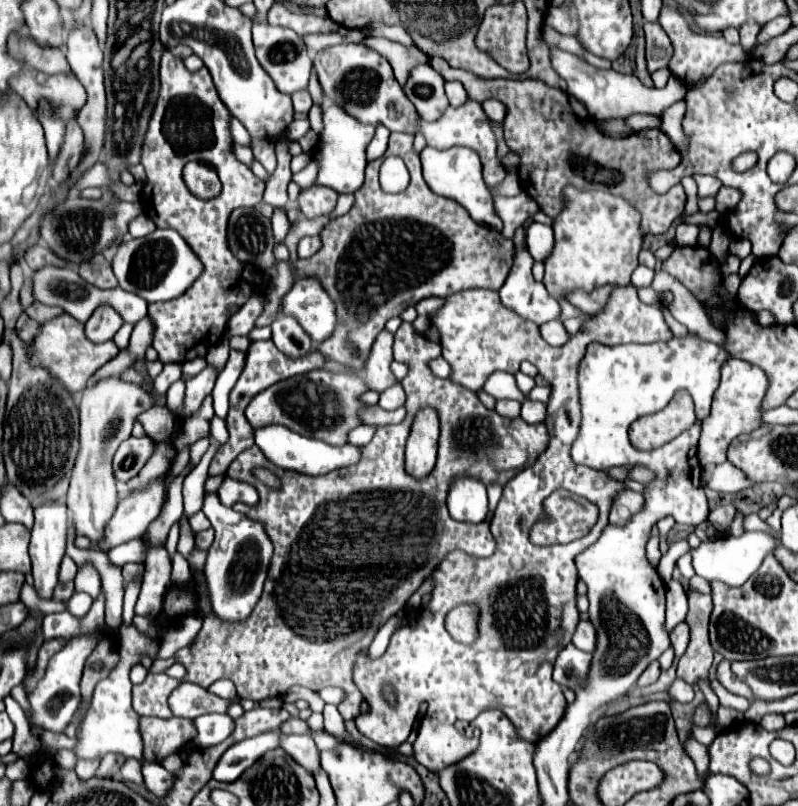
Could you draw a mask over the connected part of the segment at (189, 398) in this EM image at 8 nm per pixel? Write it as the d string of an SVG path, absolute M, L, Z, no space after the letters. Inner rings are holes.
M205 368L199 376L195 378L189 378L185 380L185 386L187 386L187 392L185 392L185 408L183 408L183 414L181 418L187 418L189 414L193 414L205 396L211 394L213 386L215 386L215 372L211 368Z

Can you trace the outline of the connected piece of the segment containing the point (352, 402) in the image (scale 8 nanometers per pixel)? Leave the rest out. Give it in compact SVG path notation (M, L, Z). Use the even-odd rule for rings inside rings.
M319 368L269 386L249 402L245 414L255 430L271 424L281 424L297 434L323 440L325 444L345 446L347 434L363 424L363 420L359 418L359 410L365 404L359 400L359 396L367 390L369 386L357 374Z

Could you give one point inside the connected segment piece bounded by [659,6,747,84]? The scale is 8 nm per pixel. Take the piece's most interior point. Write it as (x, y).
(696, 55)

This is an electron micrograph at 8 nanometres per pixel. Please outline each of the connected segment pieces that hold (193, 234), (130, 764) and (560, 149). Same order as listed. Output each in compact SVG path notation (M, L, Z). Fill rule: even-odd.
M163 50L161 94L157 98L157 106L153 110L153 118L151 118L151 124L149 124L145 142L143 142L143 152L141 152L141 164L147 174L147 182L141 192L141 206L143 206L143 212L153 218L157 228L177 230L185 238L185 242L193 248L193 252L201 258L201 262L205 266L201 278L197 278L197 282L185 294L181 294L179 298L169 300L169 302L149 304L149 318L155 324L153 348L159 352L159 360L163 364L183 364L193 358L205 358L209 348L219 342L219 334L223 334L227 328L229 308L231 306L241 308L249 300L251 294L263 294L263 274L253 270L251 264L237 260L231 254L229 244L227 244L227 220L229 220L231 212L239 206L261 202L263 190L265 190L265 184L245 164L241 164L235 158L233 138L231 138L231 118L233 116L229 114L227 106L221 102L221 98L213 86L209 70L203 66L201 70L191 72L185 68L181 58L173 56L169 50ZM189 160L207 162L217 170L221 184L223 184L223 190L217 198L199 200L187 190L187 186L181 178L181 170L183 170L183 164L187 164Z
M127 758L127 762L121 768L121 776L125 782L131 784L143 784L143 776L141 776L141 762L135 758Z
M429 58L429 64L445 78L445 80L461 80L469 98L483 102L487 98L497 98L507 106L507 118L505 118L505 142L509 148L513 148L515 152L519 152L521 156L521 188L523 192L527 192L531 198L537 200L537 204L541 206L541 210L547 216L557 216L565 202L563 198L563 188L565 186L575 186L579 190L605 190L609 194L621 196L623 200L627 200L633 208L639 210L641 214L641 232L643 234L663 234L669 230L669 226L683 214L687 196L683 192L683 186L673 186L667 194L655 194L645 180L645 174L651 170L667 170L667 168L675 168L681 160L677 148L671 144L671 140L657 128L651 130L641 130L637 134L631 134L627 138L609 138L605 134L601 134L597 130L597 126L593 124L593 118L587 114L585 106L581 102L577 102L575 98L567 96L567 92L551 88L543 82L537 80L483 80L477 78L475 74L469 74L465 70L457 70L451 68L443 58Z

